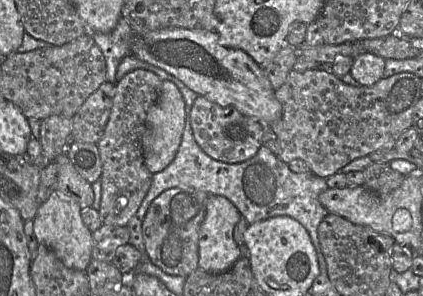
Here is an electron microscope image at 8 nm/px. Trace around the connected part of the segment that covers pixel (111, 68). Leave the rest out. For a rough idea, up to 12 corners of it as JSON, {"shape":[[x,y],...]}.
{"shape":[[121,16],[111,32],[90,32],[104,55],[106,80],[131,55],[134,31]]}

